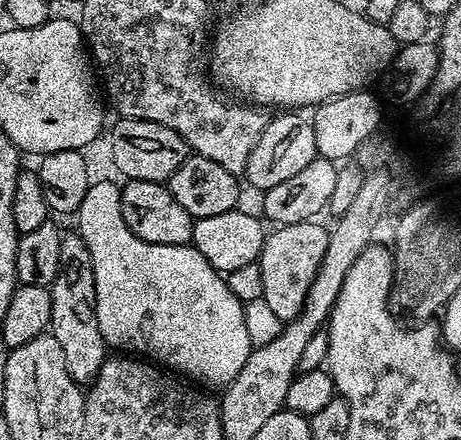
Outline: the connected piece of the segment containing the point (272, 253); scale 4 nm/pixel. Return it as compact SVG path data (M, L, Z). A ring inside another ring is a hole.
M313 220L277 226L267 236L262 254L258 257L258 266L262 272L262 300L272 307L272 312L283 323L291 321L301 311L308 289L320 271L324 253L328 251L330 229L318 224L317 220Z

